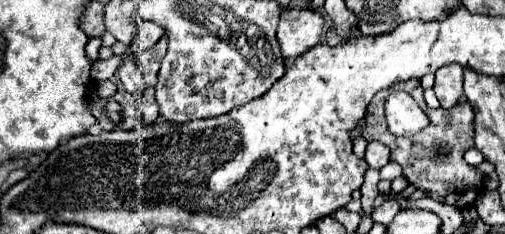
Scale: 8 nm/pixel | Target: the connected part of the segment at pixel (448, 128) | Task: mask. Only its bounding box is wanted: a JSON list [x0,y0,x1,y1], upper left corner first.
[363,80,483,202]

